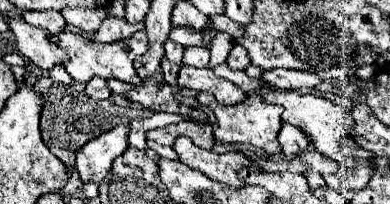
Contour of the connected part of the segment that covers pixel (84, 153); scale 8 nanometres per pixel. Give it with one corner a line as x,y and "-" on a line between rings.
119,125
111,129
111,133
103,133
103,137
97,137
95,141
89,141
87,145
83,145
83,149
79,149
75,167
83,183
101,183
105,179
113,161
129,147
127,135
129,125

